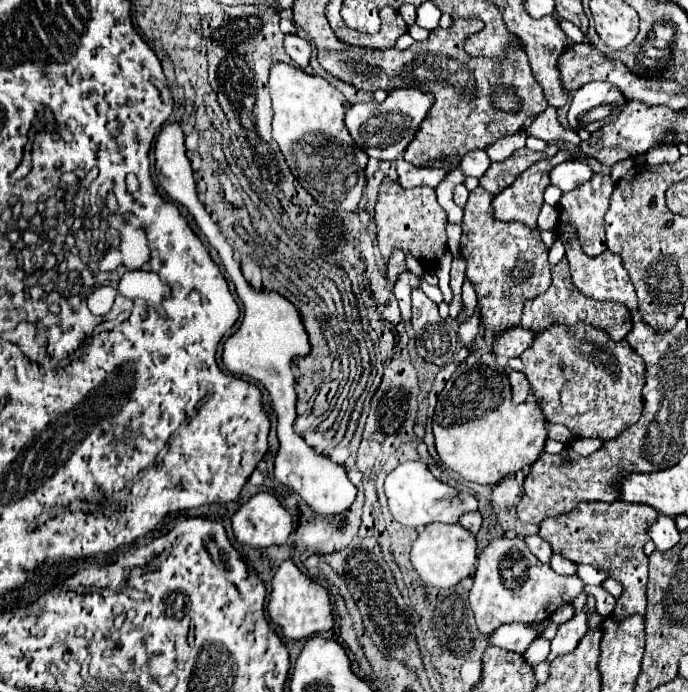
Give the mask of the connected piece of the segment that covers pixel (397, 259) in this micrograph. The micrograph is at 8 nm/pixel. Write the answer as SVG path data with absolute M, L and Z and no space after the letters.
M396 249L396 251L392 253L390 261L388 261L388 281L394 285L394 283L398 281L398 275L400 275L402 271L408 271L408 269L406 269L406 259L404 259L404 251Z

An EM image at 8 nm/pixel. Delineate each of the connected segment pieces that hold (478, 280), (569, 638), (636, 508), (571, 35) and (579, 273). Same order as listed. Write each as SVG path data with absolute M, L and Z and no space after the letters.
M482 187L470 191L468 203L464 207L460 245L462 245L462 255L466 259L466 277L472 281L476 295L482 303L482 327L492 337L498 337L504 329L520 323L522 307L530 297L538 297L550 287L550 263L548 263L548 247L540 239L540 231L530 229L524 223L506 223L496 219L492 211L492 197L494 195L490 195Z
M584 613L572 617L572 621L562 623L560 629L558 629L558 635L552 639L552 651L550 651L548 659L552 661L558 655L572 653L586 631L588 631L588 623L586 623L586 615Z
M588 501L588 503L580 503L580 507L576 507L574 511L570 511L568 515L562 517L550 517L544 519L540 523L540 531L538 535L542 539L546 539L552 549L570 559L572 563L588 563L588 565L596 565L600 569L604 569L612 579L620 581L624 585L624 593L620 595L620 599L616 601L616 609L614 615L618 619L632 615L632 613L646 613L646 583L648 583L648 557L642 553L642 547L650 541L648 537L648 529L650 525L658 519L658 513L648 507L648 505L630 505L630 503L622 503L622 501L614 501L614 503L600 503L600 501Z
M558 19L560 21L560 27L562 27L562 31L568 35L568 39L572 41L572 43L582 43L584 41L584 33L574 25L574 23L570 23L570 21L564 21L564 19Z
M558 223L558 239L564 243L566 247L566 259L570 263L570 273L572 273L572 281L574 285L580 289L580 293L594 297L594 299L606 299L606 301L618 301L624 303L630 311L636 311L636 293L634 293L634 285L628 277L628 271L622 267L622 261L610 253L604 251L598 257L588 257L582 249L580 249L580 241L578 235L574 231L574 227L570 227L568 223Z

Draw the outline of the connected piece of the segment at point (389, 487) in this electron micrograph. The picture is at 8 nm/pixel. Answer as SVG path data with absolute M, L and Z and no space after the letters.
M408 461L398 465L384 483L390 511L398 523L404 527L422 527L434 521L440 523L458 523L460 515L466 513L464 497L454 487L438 481L422 461Z

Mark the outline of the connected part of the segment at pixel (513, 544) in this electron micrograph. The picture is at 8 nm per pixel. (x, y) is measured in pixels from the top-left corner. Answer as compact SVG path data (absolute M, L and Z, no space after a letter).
M496 537L478 557L478 569L474 573L474 587L470 589L470 607L476 617L476 625L484 635L492 635L506 623L538 623L548 619L558 607L572 603L584 589L584 581L578 575L564 577L550 569L550 565L536 559L520 537Z

